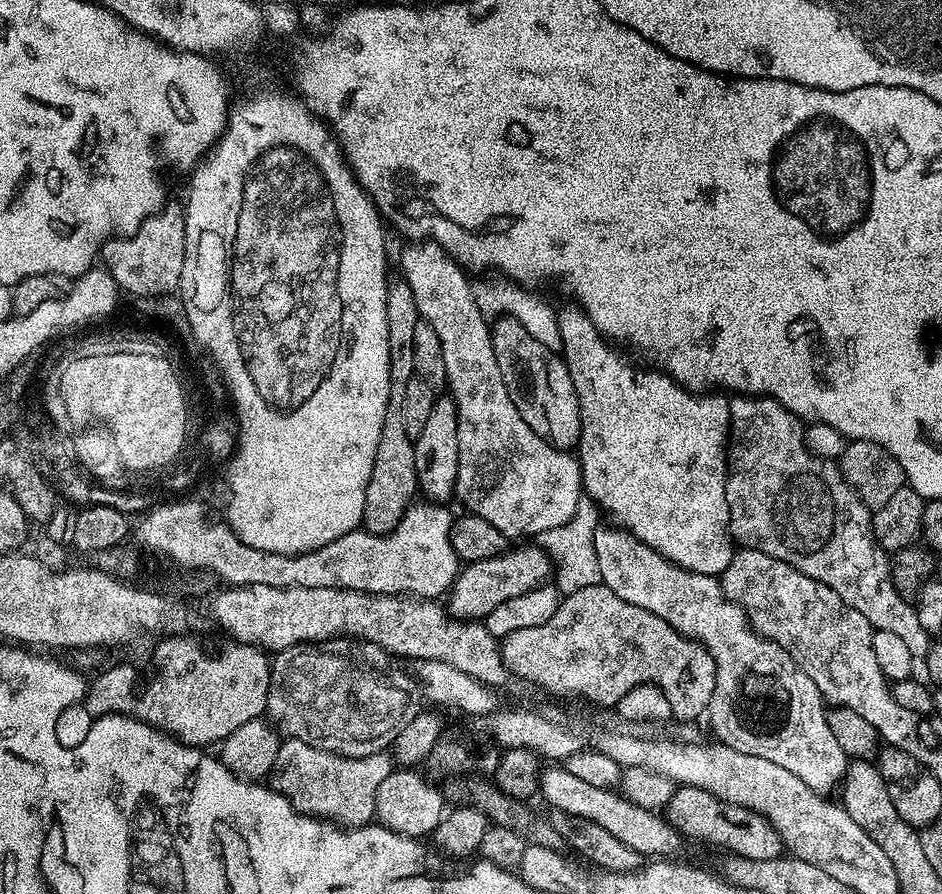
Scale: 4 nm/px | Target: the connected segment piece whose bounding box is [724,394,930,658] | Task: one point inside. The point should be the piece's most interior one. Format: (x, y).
(781, 498)

